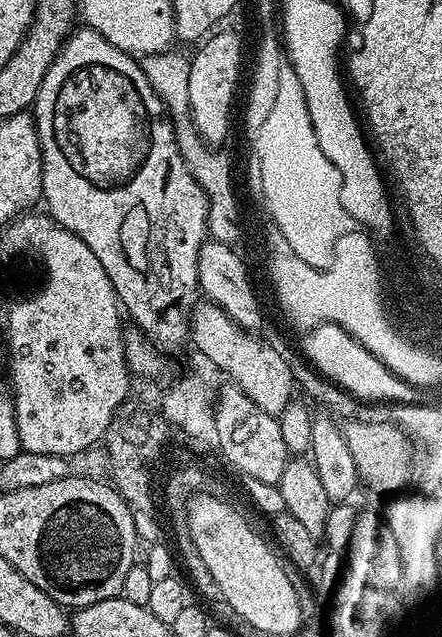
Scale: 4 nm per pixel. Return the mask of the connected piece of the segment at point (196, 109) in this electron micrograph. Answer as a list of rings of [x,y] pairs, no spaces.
[[[216,31],[198,45],[199,53],[190,57],[189,74],[190,119],[204,138],[223,136],[231,120],[231,103],[235,100],[235,87],[239,84],[239,71],[243,68],[243,40],[235,32]]]

